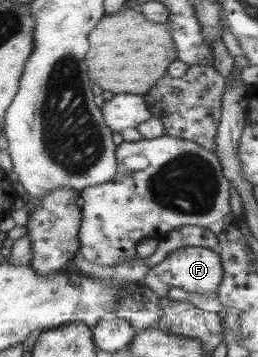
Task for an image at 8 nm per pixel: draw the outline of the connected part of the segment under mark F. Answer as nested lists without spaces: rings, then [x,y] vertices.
[[[188,246],[173,250],[164,257],[156,266],[149,268],[141,281],[158,297],[166,297],[168,288],[176,286],[188,294],[203,294],[208,296],[217,292],[223,277],[221,260],[218,251],[200,246]]]

